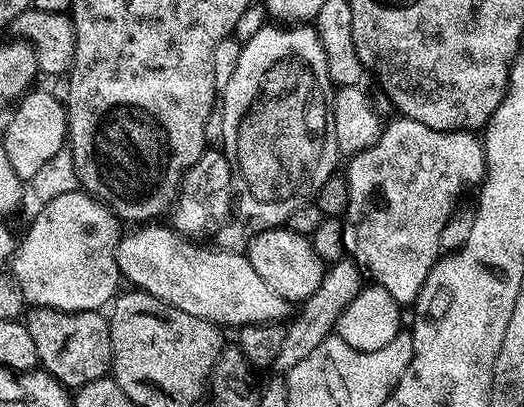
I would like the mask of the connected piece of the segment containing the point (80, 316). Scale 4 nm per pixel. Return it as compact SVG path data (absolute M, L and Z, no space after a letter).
M31 307L24 323L36 346L39 365L71 390L103 379L112 368L110 322L101 311L61 312L55 308Z

